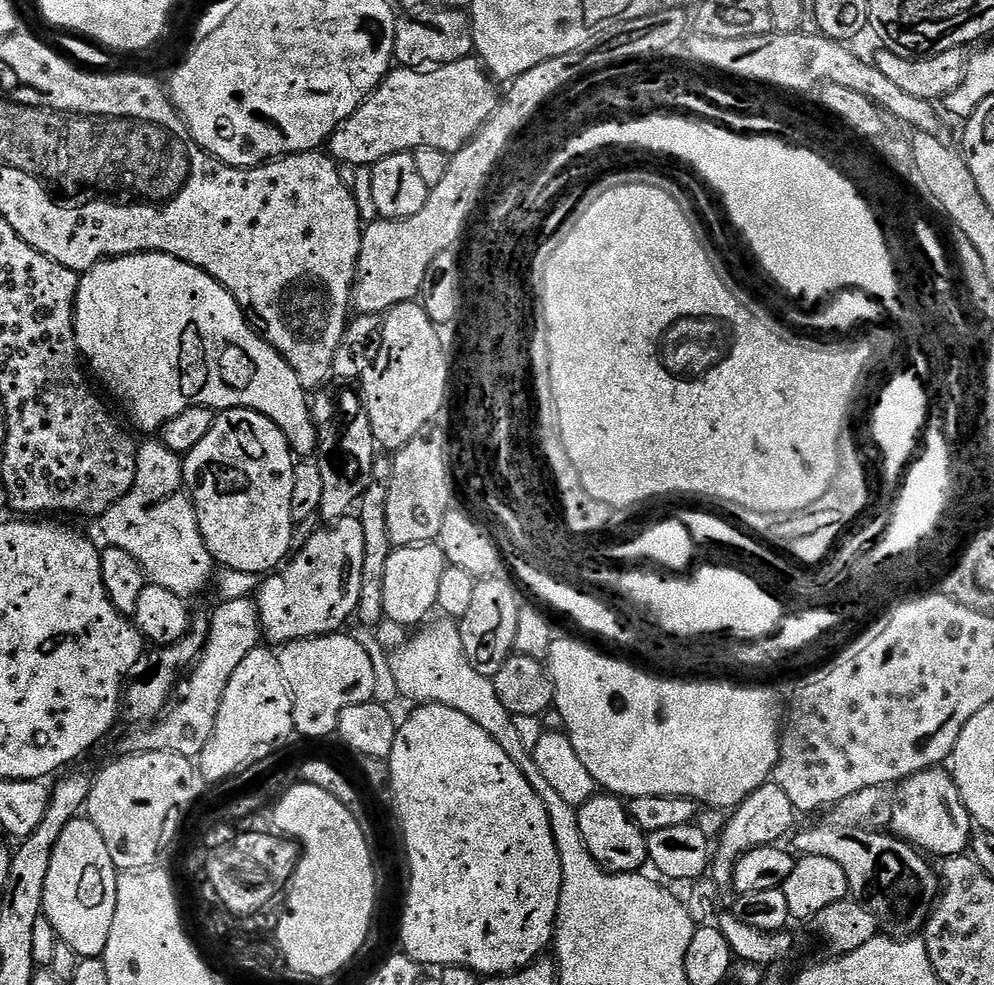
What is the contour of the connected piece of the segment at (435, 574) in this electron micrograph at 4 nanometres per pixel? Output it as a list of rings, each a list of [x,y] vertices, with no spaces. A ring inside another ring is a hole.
[[[439,543],[415,544],[405,548],[393,547],[390,558],[386,562],[385,617],[403,626],[423,625],[436,608],[438,586],[442,583],[445,567],[444,552]]]

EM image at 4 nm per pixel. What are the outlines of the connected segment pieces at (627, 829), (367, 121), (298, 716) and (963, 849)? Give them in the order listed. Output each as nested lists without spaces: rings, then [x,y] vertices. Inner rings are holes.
[[[595,794],[582,806],[576,808],[576,821],[581,838],[584,839],[586,850],[599,862],[607,872],[640,872],[643,864],[649,863],[648,837],[634,823],[628,813],[628,805],[615,794]]]
[[[476,58],[442,64],[431,70],[397,67],[389,71],[382,83],[364,101],[363,106],[345,124],[337,128],[330,141],[330,155],[341,165],[371,166],[382,158],[390,158],[390,154],[413,153],[422,146],[434,146],[434,150],[455,154],[496,113],[498,92],[496,96],[495,86],[497,87],[488,69]]]
[[[329,634],[313,636],[310,640],[293,640],[283,645],[278,655],[282,662],[282,674],[286,678],[288,688],[292,691],[294,706],[295,731],[304,736],[328,736],[340,727],[342,710],[350,706],[366,704],[374,694],[374,662],[370,662],[370,654],[359,639],[345,634]]]
[[[940,766],[927,768],[901,780],[895,792],[891,831],[899,839],[907,840],[913,848],[929,857],[963,856],[969,851],[974,835],[972,816],[962,802],[951,771]]]

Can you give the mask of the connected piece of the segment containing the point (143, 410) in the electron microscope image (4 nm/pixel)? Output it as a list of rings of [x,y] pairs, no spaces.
[[[136,252],[132,256],[113,256],[111,260],[100,261],[90,271],[81,275],[74,309],[74,327],[76,347],[81,357],[86,361],[87,367],[89,369],[92,367],[100,375],[101,382],[124,403],[124,408],[132,415],[133,422],[142,431],[148,432],[144,434],[159,433],[165,422],[172,418],[178,418],[178,414],[182,414],[182,410],[194,406],[213,410],[249,408],[270,418],[270,422],[274,422],[274,426],[278,426],[278,430],[282,430],[282,434],[286,434],[288,444],[297,457],[311,457],[308,455],[315,450],[318,425],[312,418],[309,393],[302,386],[302,382],[298,382],[298,374],[294,374],[290,362],[286,362],[286,358],[282,358],[282,354],[278,354],[278,350],[274,350],[274,346],[270,346],[270,342],[266,342],[264,337],[252,327],[243,308],[240,307],[240,303],[232,297],[232,294],[227,292],[213,276],[194,267],[193,264],[187,264],[173,256],[167,256],[164,252]]]

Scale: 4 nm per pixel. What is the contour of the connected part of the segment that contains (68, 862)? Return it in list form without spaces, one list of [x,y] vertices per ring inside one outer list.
[[[77,818],[62,830],[58,838],[58,846],[54,846],[54,854],[50,858],[50,871],[46,874],[46,890],[44,891],[44,911],[42,915],[54,926],[56,939],[61,944],[70,946],[77,957],[103,957],[106,942],[110,942],[110,926],[114,926],[114,910],[118,906],[118,869],[114,866],[114,858],[110,858],[110,850],[106,850],[106,838],[87,818]]]

